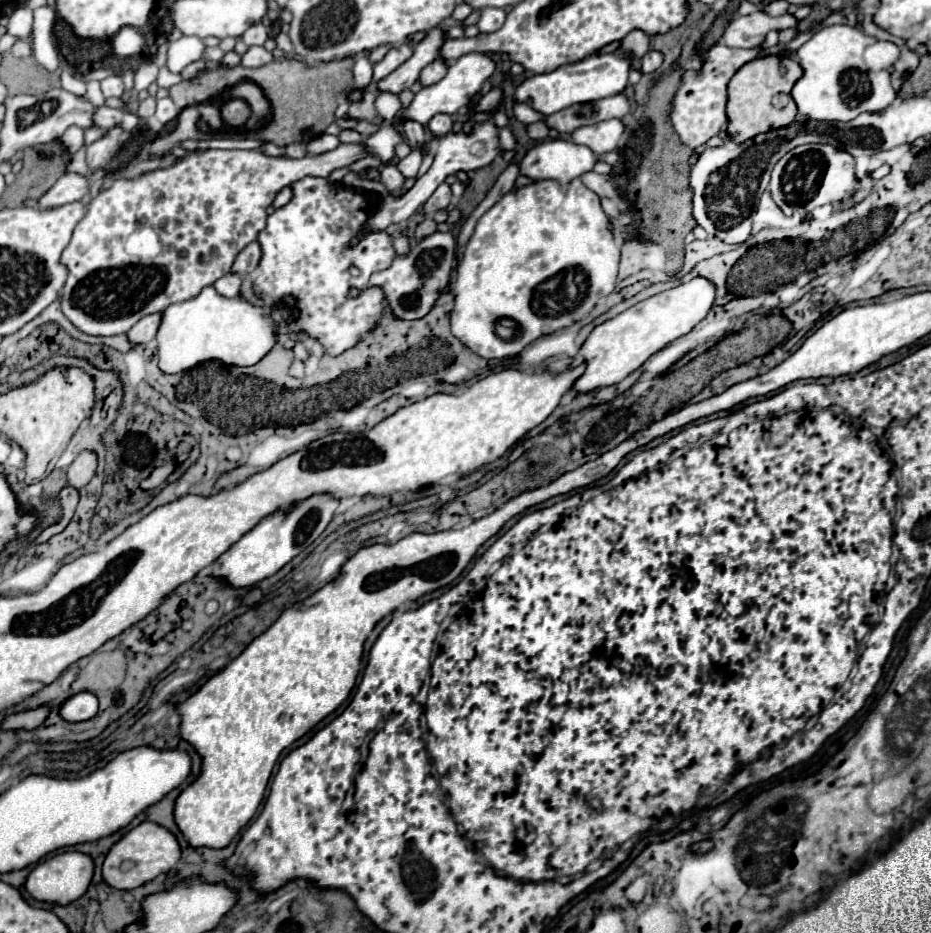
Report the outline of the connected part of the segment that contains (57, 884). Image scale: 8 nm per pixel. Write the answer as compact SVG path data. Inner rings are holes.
M65 851L59 855L53 855L45 861L41 861L29 875L25 881L25 889L29 891L29 895L37 901L47 901L47 903L59 903L59 905L67 905L75 899L79 899L91 881L93 875L93 859L85 853L79 851Z

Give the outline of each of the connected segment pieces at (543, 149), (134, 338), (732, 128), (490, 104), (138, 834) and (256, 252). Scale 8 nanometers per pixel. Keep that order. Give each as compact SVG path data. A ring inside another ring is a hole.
M547 139L535 145L519 163L521 175L529 175L531 181L553 179L559 181L561 187L569 187L569 183L583 173L591 171L597 163L595 153L567 139Z
M153 313L153 315L143 317L139 323L135 323L135 325L127 331L127 339L129 339L133 345L149 343L151 339L155 339L159 319L161 319L161 315L159 315L159 313Z
M765 55L759 59L753 59L749 63L745 63L729 81L729 103L727 103L727 117L729 117L729 125L727 125L727 133L737 141L743 143L759 133L767 133L771 129L777 127L785 127L789 123L793 123L795 115L797 115L797 105L791 99L791 89L793 85L801 79L803 69L801 65L785 55ZM783 93L789 97L789 103L783 109L775 109L771 99Z
M493 87L493 89L479 101L479 105L475 107L475 111L493 111L493 109L499 105L501 97L503 97L503 89L501 89L501 87Z
M143 821L137 827L133 827L129 833L125 833L109 849L109 853L103 861L101 875L109 887L129 891L129 889L135 889L151 879L155 879L157 875L169 871L179 861L179 857L181 857L181 851L179 851L177 839L169 831L165 831L165 827L157 827L157 823Z
M253 241L253 243L249 243L249 245L237 255L237 259L235 259L231 271L237 273L237 275L253 273L253 271L257 269L259 261L261 261L261 247L259 247L257 241Z

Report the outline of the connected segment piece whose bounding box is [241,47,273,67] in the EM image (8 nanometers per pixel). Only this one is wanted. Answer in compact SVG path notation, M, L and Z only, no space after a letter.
M251 47L241 59L253 59L255 61L255 67L259 67L263 63L269 63L269 59L273 59L273 53L269 53L263 47Z

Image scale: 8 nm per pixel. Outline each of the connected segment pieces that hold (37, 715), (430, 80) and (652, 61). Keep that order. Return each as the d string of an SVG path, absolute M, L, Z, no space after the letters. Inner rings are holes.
M39 705L35 709L25 709L21 713L11 713L1 721L1 729L3 731L17 731L17 729L33 731L47 721L49 713L51 713L49 705Z
M437 59L437 61L429 63L429 65L421 71L419 81L421 81L423 87L427 87L427 85L433 85L433 83L439 83L439 81L445 77L445 73L447 73L447 65L445 65L445 61Z
M649 51L641 57L641 73L647 75L647 73L653 73L663 61L663 55L659 51Z

